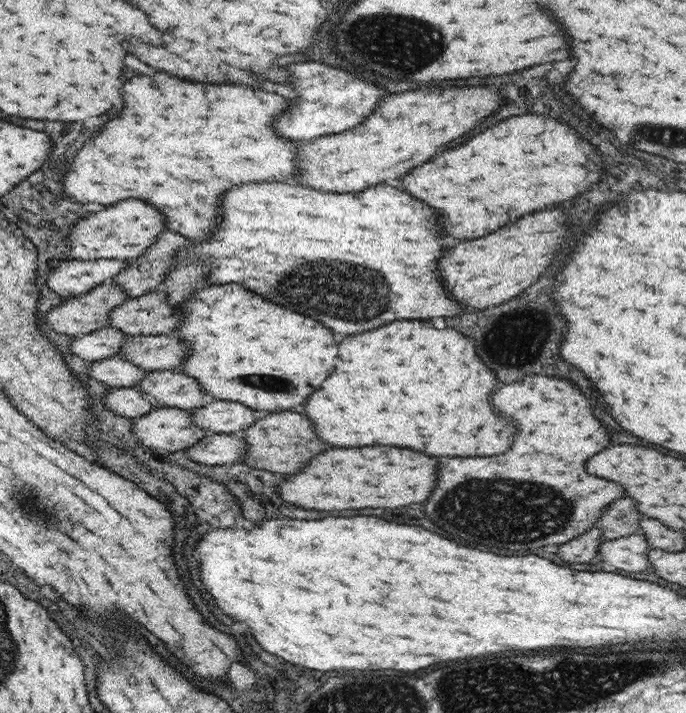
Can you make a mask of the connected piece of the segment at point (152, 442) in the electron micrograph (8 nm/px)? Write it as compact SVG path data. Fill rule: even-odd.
M159 407L133 418L133 437L145 447L177 452L193 446L206 433L191 420L189 410Z

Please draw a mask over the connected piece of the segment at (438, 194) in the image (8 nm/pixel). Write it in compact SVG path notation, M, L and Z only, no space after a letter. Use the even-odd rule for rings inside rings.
M525 114L507 118L487 128L485 132L469 138L467 142L451 148L449 152L441 152L427 164L417 166L409 174L403 175L401 190L435 208L441 216L443 232L447 236L479 238L547 204L571 200L581 192L591 190L599 178L599 154L587 140L583 140L583 136L579 136L571 126L561 120L539 114Z

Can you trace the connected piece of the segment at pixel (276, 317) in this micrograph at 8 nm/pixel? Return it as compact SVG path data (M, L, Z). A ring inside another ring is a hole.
M241 284L203 288L185 300L179 310L183 314L183 324L171 334L191 344L191 356L186 356L175 370L199 381L202 389L215 400L235 401L264 414L267 410L289 410L303 404L327 376L323 358L333 356L335 340L331 330L313 318L263 300Z

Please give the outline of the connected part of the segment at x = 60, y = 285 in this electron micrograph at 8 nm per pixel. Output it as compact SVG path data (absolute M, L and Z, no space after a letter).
M117 259L67 260L51 268L45 285L62 297L85 294L93 287L111 282L111 279L128 266L128 261Z

